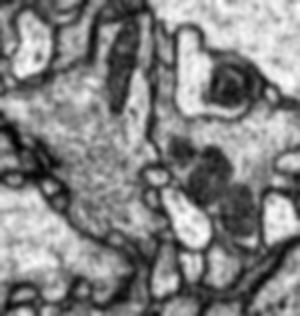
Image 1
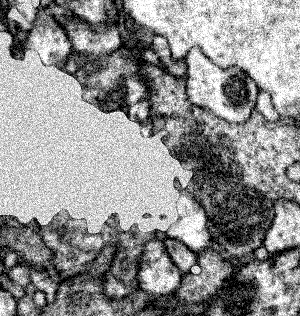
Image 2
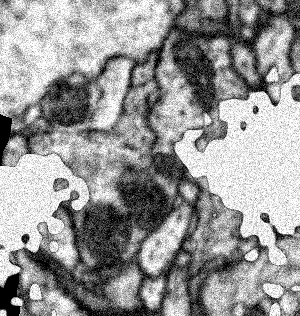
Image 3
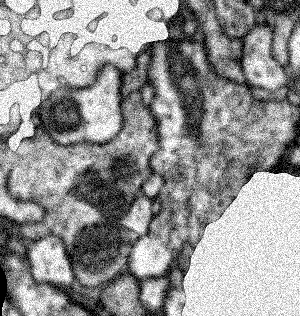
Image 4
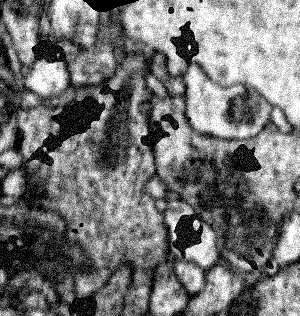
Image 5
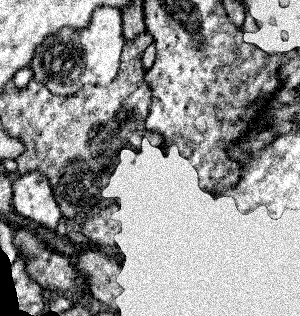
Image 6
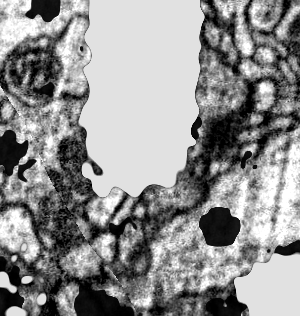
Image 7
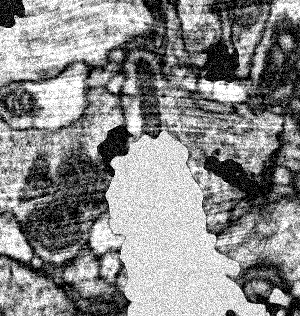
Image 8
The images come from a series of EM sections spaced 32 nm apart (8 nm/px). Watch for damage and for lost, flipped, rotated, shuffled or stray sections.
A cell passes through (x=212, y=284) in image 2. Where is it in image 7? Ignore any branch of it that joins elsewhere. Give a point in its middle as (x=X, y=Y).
(x=85, y=263)

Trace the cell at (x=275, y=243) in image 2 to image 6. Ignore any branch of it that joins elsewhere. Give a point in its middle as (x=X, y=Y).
(x=34, y=198)

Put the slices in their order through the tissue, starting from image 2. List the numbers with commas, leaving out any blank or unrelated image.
2, 5, 8, 4, 1, 3, 6, 7

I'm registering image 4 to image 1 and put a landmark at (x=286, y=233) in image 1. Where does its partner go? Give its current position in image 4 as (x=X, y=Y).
(x=48, y=275)

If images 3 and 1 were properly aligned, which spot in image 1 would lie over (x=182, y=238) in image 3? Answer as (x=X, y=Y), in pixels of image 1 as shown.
(x=167, y=216)

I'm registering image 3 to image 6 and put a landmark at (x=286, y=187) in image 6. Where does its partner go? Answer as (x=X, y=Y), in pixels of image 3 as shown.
(x=299, y=262)

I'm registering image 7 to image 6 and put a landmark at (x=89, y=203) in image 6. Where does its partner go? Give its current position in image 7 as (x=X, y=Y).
(x=70, y=238)

